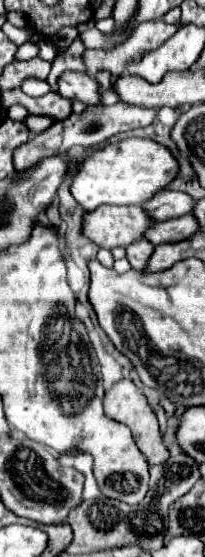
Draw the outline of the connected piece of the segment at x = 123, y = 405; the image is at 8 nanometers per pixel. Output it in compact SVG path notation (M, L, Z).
M121 380L121 382L113 384L113 386L109 388L109 392L105 394L103 406L105 406L105 416L109 416L111 420L117 420L117 422L121 422L121 424L125 424L125 426L131 430L137 448L143 452L143 456L147 458L147 462L149 462L151 466L167 462L167 458L169 458L171 454L169 454L169 450L165 448L163 440L161 440L155 412L151 410L151 406L149 406L145 394L143 394L131 380Z

